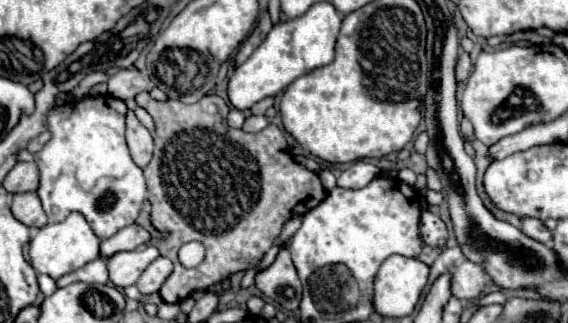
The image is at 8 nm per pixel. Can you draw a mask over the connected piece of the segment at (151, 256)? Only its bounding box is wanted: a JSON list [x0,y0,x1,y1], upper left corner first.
[107,245,159,289]

